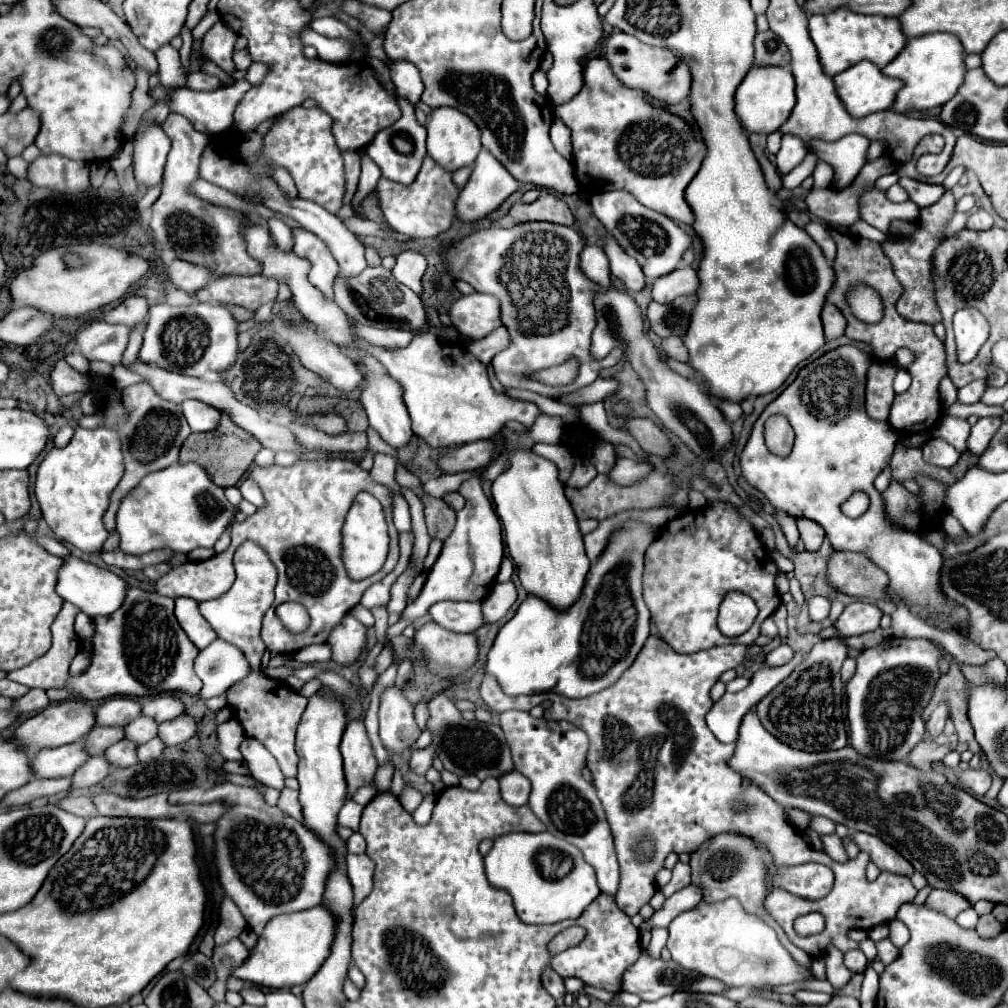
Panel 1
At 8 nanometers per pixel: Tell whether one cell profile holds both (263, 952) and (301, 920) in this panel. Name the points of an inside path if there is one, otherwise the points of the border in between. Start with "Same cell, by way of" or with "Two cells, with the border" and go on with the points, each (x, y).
Same cell, by way of (284, 941)

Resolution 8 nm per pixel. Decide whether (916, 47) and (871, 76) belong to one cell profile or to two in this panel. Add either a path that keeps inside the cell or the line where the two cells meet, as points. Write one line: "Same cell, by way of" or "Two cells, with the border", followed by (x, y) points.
Two cells, with the border (882, 69), (886, 75), (901, 79), (904, 82), (904, 86), (896, 95), (892, 108)

